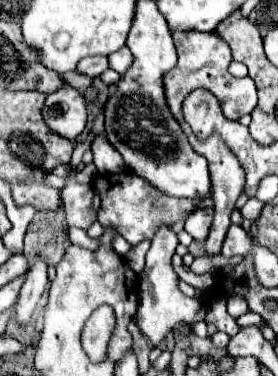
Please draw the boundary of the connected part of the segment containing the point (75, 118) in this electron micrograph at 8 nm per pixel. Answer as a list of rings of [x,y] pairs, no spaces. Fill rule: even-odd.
[[[62,87],[48,95],[42,115],[54,133],[74,141],[86,127],[86,101],[80,91]]]

